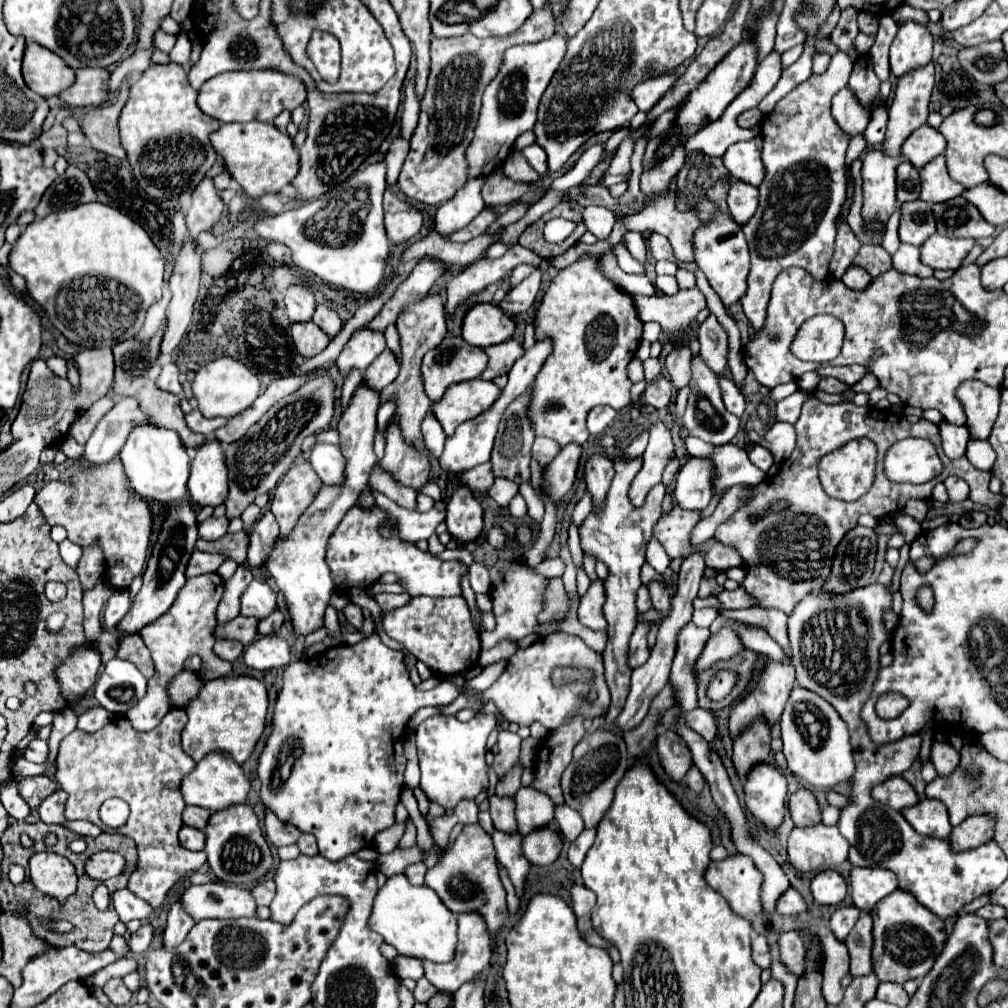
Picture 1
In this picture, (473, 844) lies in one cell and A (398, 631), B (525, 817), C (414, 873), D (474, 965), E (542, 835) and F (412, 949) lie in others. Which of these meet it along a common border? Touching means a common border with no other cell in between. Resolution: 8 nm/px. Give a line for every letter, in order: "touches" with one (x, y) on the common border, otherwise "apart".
A: apart
B: apart
C: touches (425, 876)
D: touches (485, 923)
E: apart
F: touches (441, 899)

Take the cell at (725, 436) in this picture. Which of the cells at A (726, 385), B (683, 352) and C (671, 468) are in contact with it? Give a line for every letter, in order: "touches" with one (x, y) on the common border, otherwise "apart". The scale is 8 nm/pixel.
A: touches (722, 399)
B: touches (691, 371)
C: apart

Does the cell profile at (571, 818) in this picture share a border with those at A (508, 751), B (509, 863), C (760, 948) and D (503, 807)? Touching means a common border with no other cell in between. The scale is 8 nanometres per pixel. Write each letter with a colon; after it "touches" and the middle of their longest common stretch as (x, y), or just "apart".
A: apart
B: apart
C: apart
D: apart

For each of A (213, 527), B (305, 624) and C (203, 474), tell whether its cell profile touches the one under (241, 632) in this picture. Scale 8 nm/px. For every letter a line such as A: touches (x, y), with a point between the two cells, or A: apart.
A: apart
B: apart
C: apart

